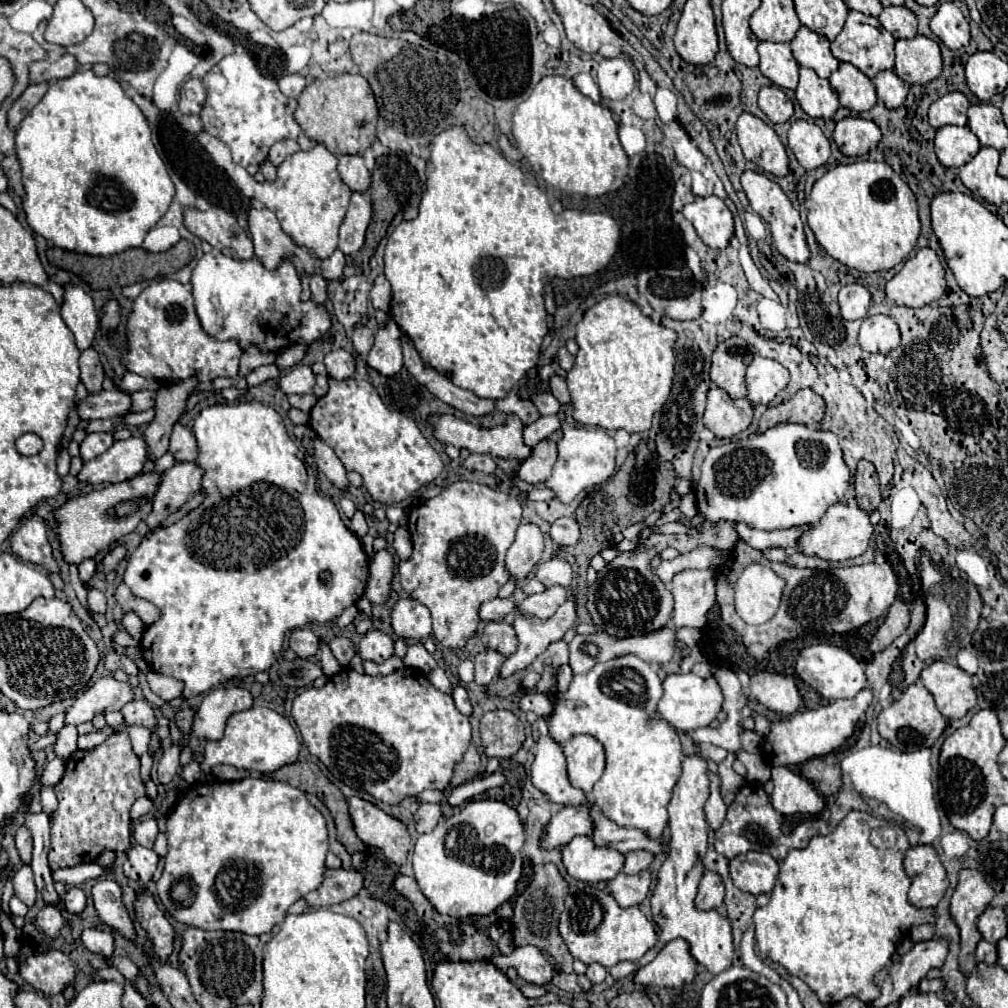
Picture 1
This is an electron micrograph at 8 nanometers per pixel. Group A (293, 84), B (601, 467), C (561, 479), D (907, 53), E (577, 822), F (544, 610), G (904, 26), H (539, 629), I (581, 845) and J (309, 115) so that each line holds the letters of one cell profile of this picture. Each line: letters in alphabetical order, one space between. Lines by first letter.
A
B C
D
E
F
G
H
I
J

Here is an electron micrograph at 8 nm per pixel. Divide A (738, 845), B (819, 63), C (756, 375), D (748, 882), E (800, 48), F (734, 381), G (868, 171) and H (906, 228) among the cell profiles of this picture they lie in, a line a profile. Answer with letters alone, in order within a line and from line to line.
A
B E
C
D
F
G H

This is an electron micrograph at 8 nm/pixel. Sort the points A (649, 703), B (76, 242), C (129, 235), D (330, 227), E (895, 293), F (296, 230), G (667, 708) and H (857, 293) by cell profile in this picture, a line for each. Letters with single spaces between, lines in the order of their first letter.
A
B C
D F
E
G
H

